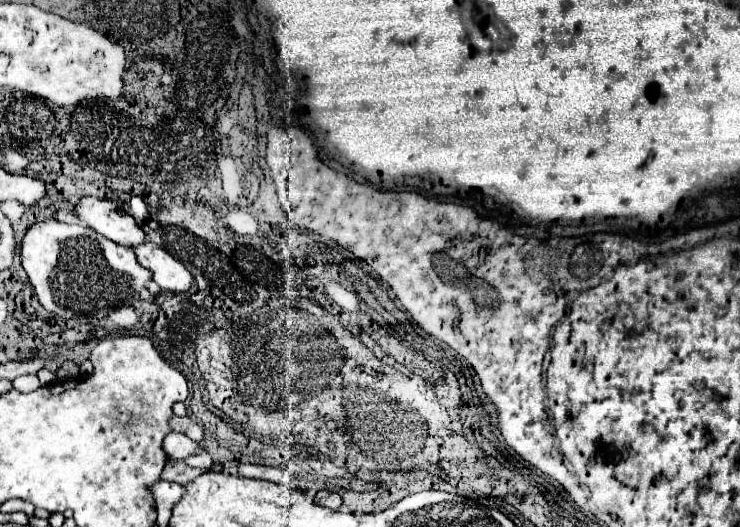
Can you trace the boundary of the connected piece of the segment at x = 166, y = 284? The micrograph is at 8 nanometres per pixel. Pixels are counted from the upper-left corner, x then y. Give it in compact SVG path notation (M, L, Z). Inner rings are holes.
M153 242L135 246L135 254L141 266L153 272L153 280L169 292L189 292L193 286L193 274L167 250L159 248Z

